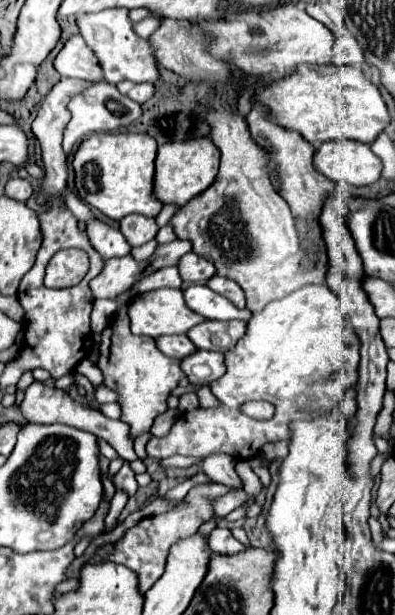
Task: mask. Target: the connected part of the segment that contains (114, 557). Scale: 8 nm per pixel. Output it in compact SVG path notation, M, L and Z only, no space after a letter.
M218 482L196 484L186 496L186 504L182 504L176 510L170 510L166 514L160 514L160 516L142 518L134 528L130 528L126 532L126 536L116 544L116 552L110 554L108 560L132 568L140 578L140 590L146 592L164 574L164 566L166 566L170 546L176 544L176 540L180 540L180 538L192 536L194 530L198 530L202 522L210 520L214 516L214 500L232 492L232 490L240 490L240 488L230 488L230 486L224 486Z

